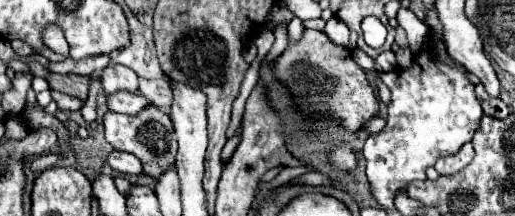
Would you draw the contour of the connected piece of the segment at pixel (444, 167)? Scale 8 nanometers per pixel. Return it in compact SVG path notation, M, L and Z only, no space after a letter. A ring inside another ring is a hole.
M466 143L458 153L450 155L450 157L440 157L436 161L436 171L440 175L448 175L448 173L458 173L460 169L464 169L474 157L474 149L472 149L472 143Z

